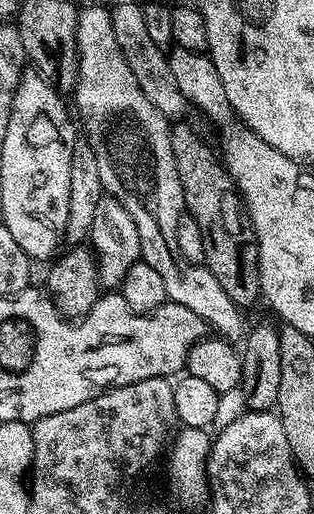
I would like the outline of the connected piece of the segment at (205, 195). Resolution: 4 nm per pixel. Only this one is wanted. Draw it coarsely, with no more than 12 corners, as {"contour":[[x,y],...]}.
{"contour":[[170,132],[205,266],[240,308],[262,293],[258,242],[222,159]]}

